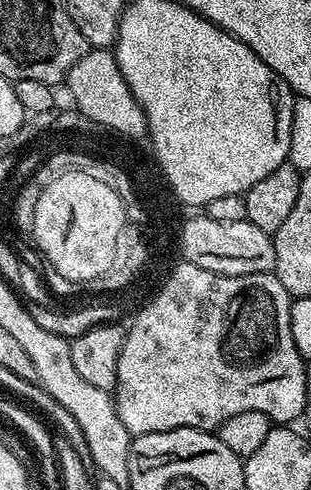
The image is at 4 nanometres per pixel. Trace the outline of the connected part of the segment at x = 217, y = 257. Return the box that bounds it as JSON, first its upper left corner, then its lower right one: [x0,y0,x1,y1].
[181,215,275,275]

